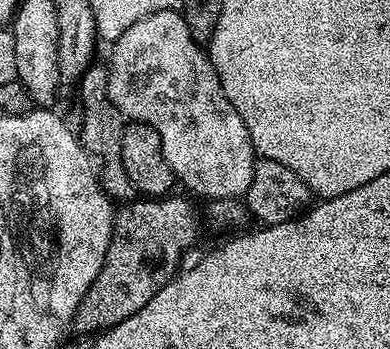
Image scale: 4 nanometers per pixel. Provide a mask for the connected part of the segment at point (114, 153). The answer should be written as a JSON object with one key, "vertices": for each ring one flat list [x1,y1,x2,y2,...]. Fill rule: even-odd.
{"vertices":[[93,64,85,70,78,80,80,86,80,126,78,137,93,158,98,160,98,173,104,193,113,200,132,200,138,191,130,184,126,168,122,165,122,132,126,119,122,112,110,101,108,91,108,68,104,64],[120,198,120,199,119,199]]}

